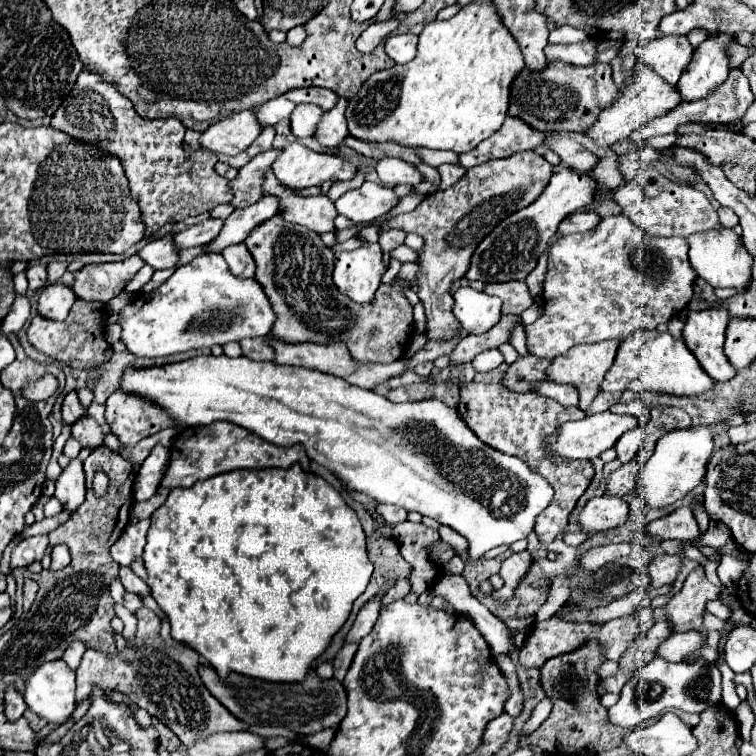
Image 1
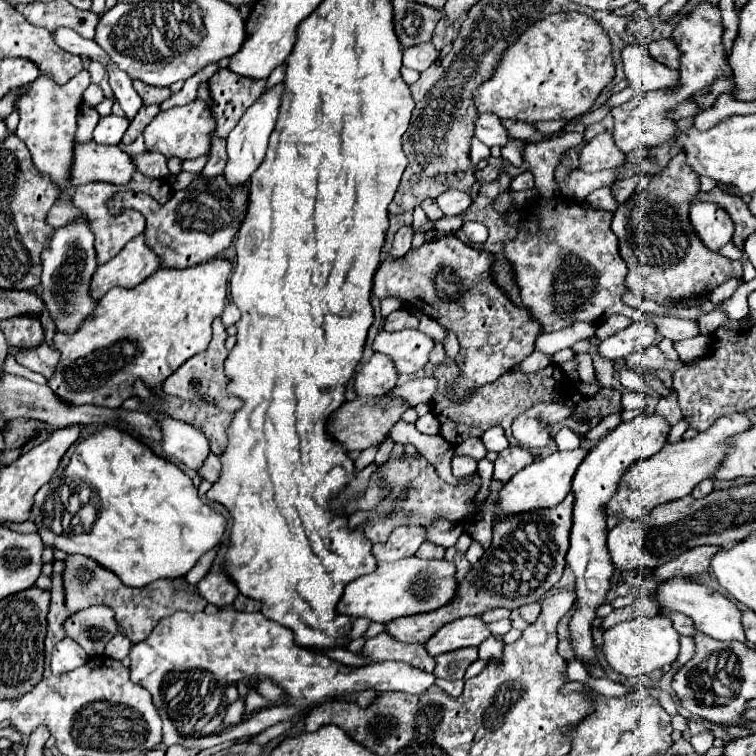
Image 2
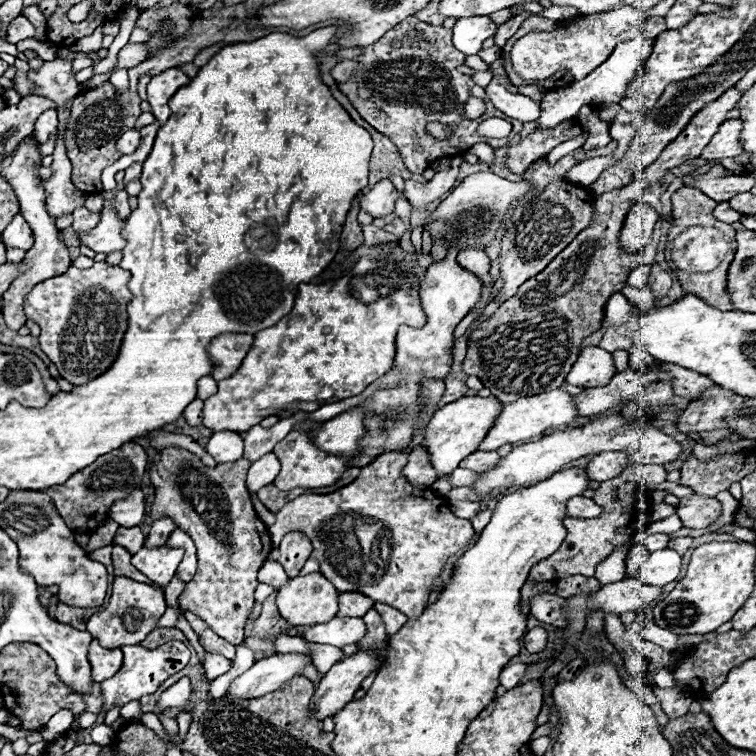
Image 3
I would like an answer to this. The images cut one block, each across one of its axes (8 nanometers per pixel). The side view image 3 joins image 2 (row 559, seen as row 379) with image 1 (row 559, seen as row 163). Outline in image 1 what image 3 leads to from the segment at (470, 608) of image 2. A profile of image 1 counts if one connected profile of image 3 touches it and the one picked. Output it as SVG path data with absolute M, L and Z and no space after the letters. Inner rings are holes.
M670 554L656 556L648 566L648 576L652 578L652 586L660 588L666 584L674 584L682 564L684 564L682 556L670 556Z

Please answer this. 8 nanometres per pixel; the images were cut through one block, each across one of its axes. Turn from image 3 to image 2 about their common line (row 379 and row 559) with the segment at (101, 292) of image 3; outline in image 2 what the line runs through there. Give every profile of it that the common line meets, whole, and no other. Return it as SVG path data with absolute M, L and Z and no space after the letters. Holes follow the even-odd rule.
M68 554L64 560L64 602L70 614L76 614L80 610L86 610L94 604L102 604L114 610L118 630L128 636L134 644L148 638L148 634L154 630L154 626L174 614L174 612L202 612L206 602L200 598L196 588L188 584L184 578L174 578L174 580L156 580L148 586L142 588L130 588L126 586L112 570L100 566L96 560L82 556L82 554Z

